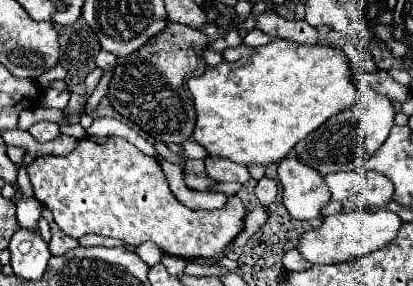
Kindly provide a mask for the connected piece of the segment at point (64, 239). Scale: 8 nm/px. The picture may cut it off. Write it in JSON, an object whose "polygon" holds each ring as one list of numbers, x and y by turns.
{"polygon":[[50,224,50,228,52,228,52,240,50,240,52,256,60,256,60,254,64,254,64,252,68,252,72,248,78,248,78,240,66,236,56,224]]}

